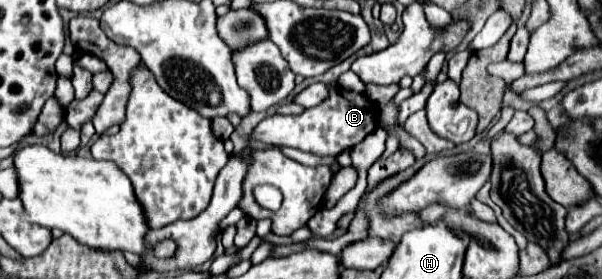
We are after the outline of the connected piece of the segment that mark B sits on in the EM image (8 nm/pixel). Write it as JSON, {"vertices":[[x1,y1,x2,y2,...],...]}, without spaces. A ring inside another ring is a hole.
{"vertices":[[331,85,331,95,317,107,305,109,301,115,273,115,265,117,247,137,247,141,261,141,267,145,287,145,313,155,335,157,343,149,351,149,363,141,377,127,377,105,365,95,345,91,339,85]]}

